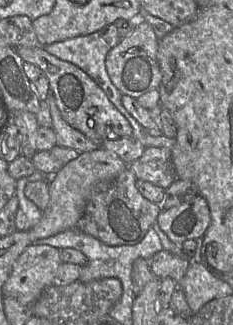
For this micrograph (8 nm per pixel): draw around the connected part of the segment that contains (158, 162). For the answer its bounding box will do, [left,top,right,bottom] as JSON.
[128,147,176,189]

